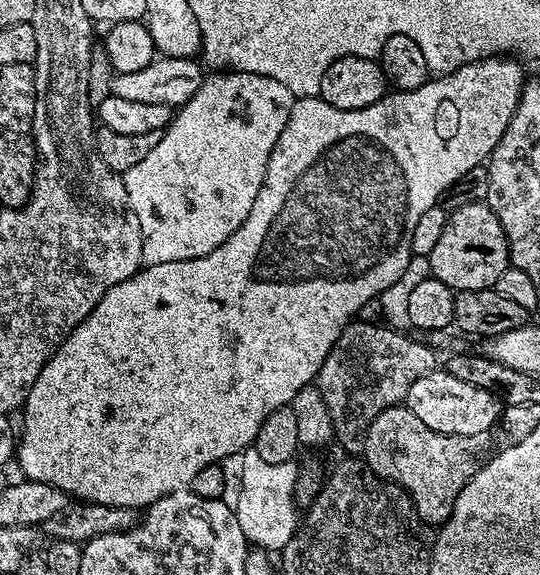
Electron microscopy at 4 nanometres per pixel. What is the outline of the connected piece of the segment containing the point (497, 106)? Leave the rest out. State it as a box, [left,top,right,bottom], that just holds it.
[16,56,524,508]

